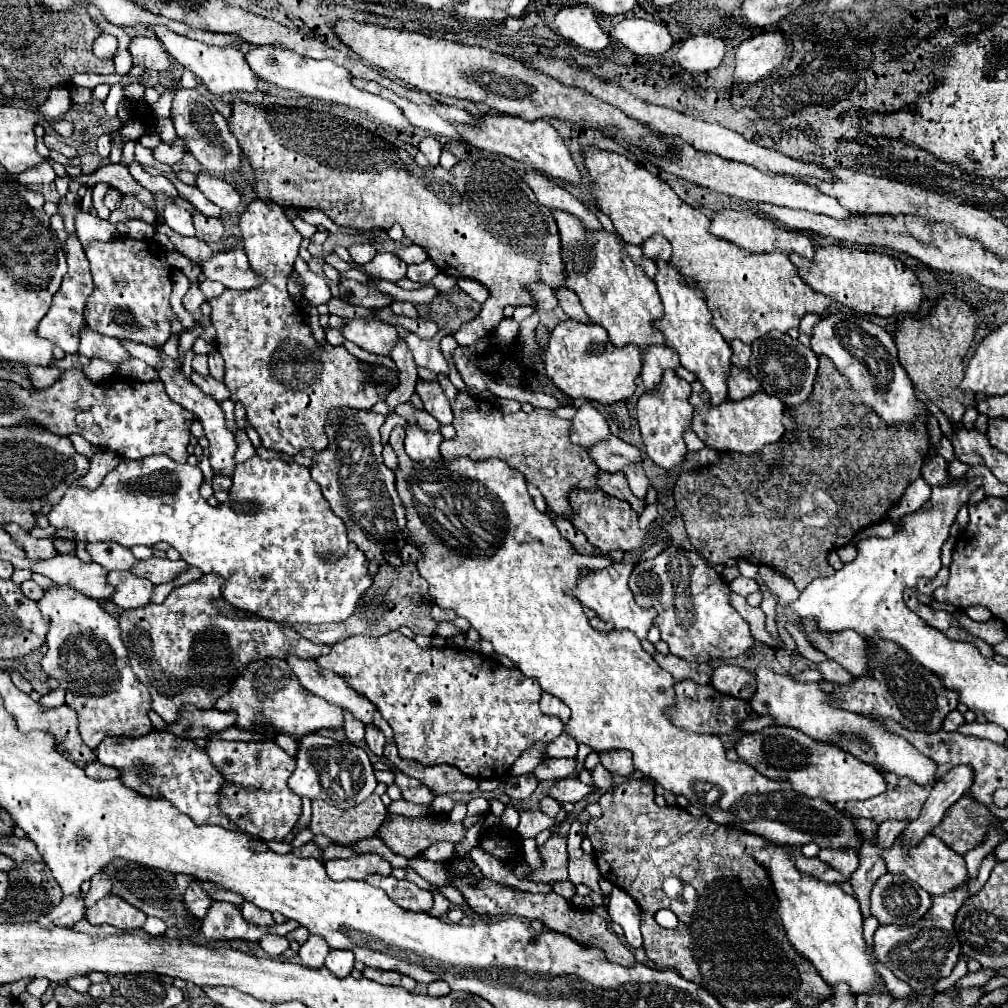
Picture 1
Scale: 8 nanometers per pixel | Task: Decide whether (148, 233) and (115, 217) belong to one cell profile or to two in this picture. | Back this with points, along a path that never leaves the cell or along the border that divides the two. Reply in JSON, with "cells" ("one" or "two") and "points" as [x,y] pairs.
{"cells":"two","points":[[117,225],[119,223],[127,222],[130,220],[143,220],[148,224],[154,225]]}

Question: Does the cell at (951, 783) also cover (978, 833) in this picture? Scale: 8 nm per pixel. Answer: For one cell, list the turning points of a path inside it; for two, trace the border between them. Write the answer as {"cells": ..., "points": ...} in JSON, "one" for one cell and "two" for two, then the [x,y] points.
{"cells":"two","points":[[931,833],[944,819],[950,806],[953,806],[963,795],[967,795]]}

